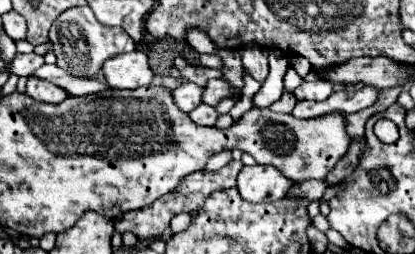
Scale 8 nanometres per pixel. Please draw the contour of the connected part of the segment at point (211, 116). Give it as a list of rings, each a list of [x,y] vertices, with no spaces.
[[[200,103],[194,111],[188,113],[188,117],[190,117],[194,123],[200,123],[200,125],[208,125],[208,127],[210,127],[210,125],[216,123],[218,113],[216,113],[214,107],[210,107],[210,105],[206,105],[206,103]]]

